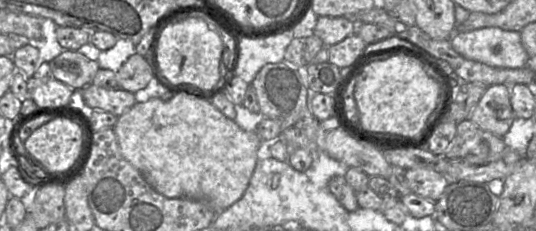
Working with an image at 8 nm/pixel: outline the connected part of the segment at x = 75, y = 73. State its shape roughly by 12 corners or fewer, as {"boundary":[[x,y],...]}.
{"boundary":[[78,50],[49,61],[52,75],[71,89],[91,84],[100,69]]}

